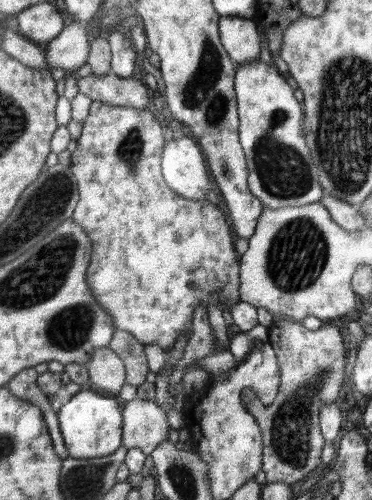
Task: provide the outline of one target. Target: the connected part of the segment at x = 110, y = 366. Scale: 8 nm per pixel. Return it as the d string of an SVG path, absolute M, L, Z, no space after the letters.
M109 346L94 349L92 357L85 364L90 376L90 387L104 390L118 397L124 383L126 370L123 360Z

